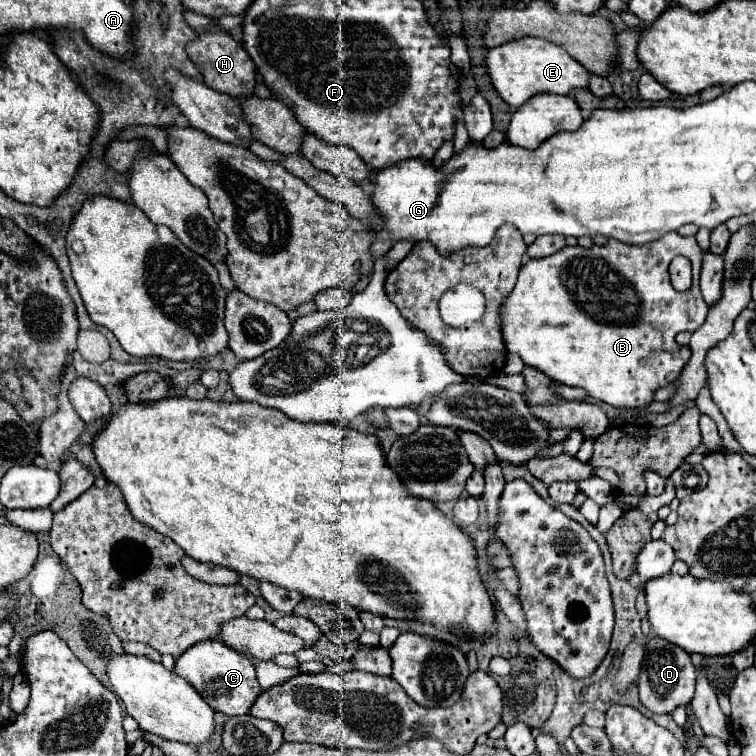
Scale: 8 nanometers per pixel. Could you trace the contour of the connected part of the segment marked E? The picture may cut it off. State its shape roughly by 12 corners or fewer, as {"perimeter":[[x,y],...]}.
{"perimeter":[[536,37],[490,49],[492,85],[514,109],[588,89],[590,71]]}

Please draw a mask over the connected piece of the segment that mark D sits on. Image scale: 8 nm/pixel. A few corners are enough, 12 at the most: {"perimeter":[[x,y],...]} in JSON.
{"perimeter":[[652,637],[638,677],[642,705],[672,715],[692,701],[696,669]]}

